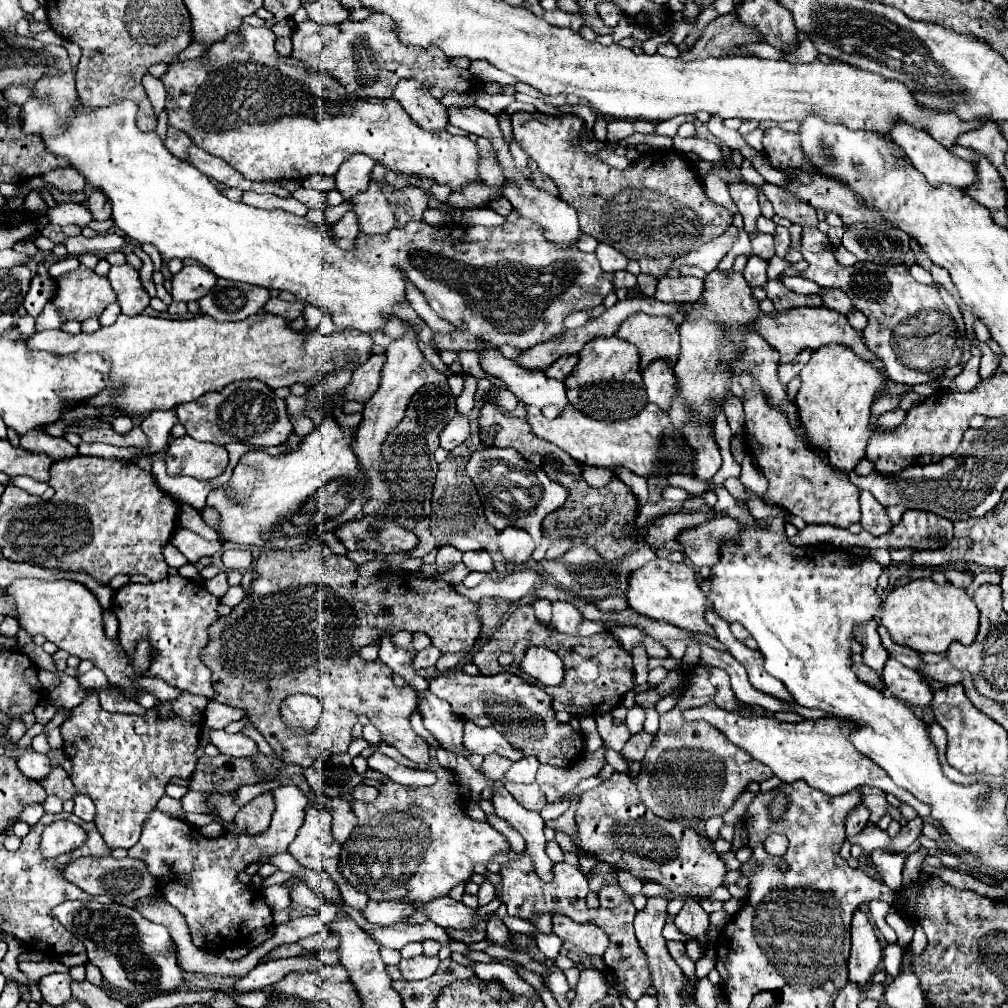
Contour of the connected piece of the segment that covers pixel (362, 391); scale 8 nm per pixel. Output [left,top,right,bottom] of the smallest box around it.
[342,354,386,402]

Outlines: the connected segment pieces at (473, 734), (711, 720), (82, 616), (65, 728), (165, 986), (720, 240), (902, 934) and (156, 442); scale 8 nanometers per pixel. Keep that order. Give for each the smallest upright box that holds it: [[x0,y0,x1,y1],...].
[[464,720,522,762],[684,704,928,820],[6,578,150,700],[60,692,206,850],[52,902,182,998],[672,224,740,272],[886,910,912,950],[140,410,178,456]]

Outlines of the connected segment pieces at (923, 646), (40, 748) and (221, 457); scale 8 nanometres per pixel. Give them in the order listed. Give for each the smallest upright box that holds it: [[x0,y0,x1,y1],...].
[[880,578,980,654],[32,728,50,754],[166,436,228,480]]

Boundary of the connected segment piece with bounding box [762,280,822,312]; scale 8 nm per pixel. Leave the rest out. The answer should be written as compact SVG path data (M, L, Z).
M768 280L762 288L766 290L766 296L774 302L778 312L800 306L822 306L822 298L818 294L796 294L780 280Z

